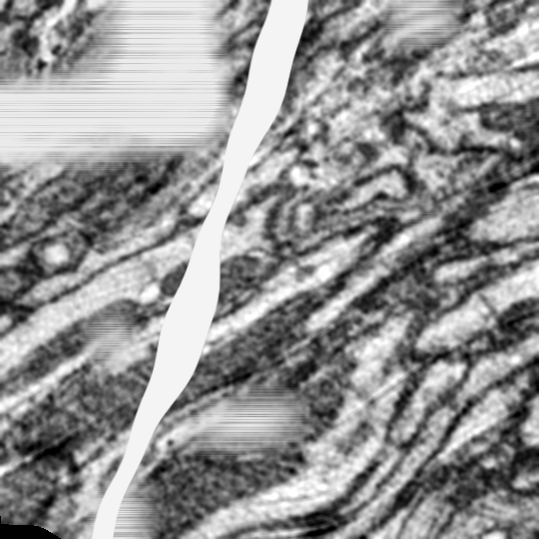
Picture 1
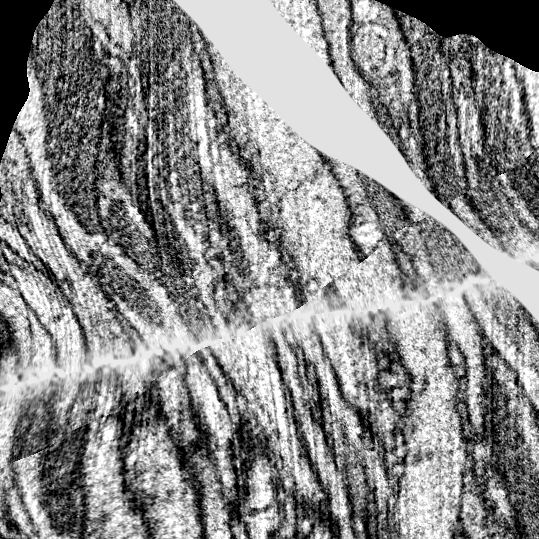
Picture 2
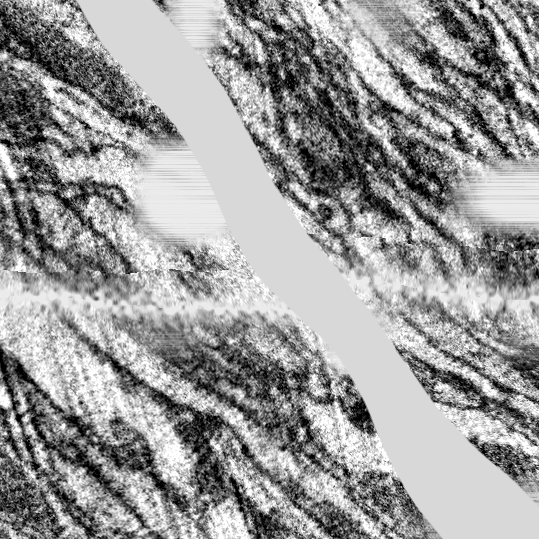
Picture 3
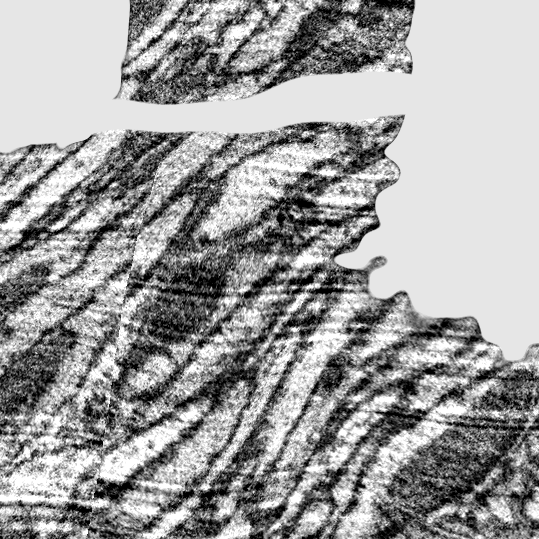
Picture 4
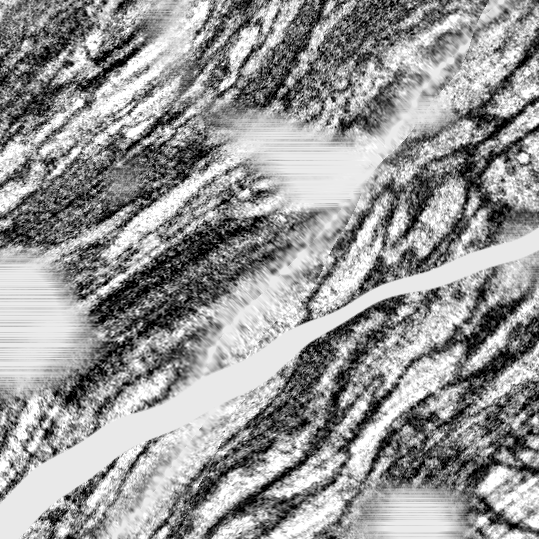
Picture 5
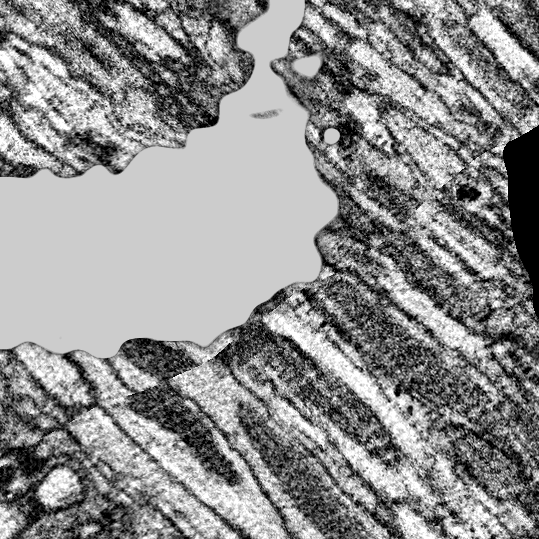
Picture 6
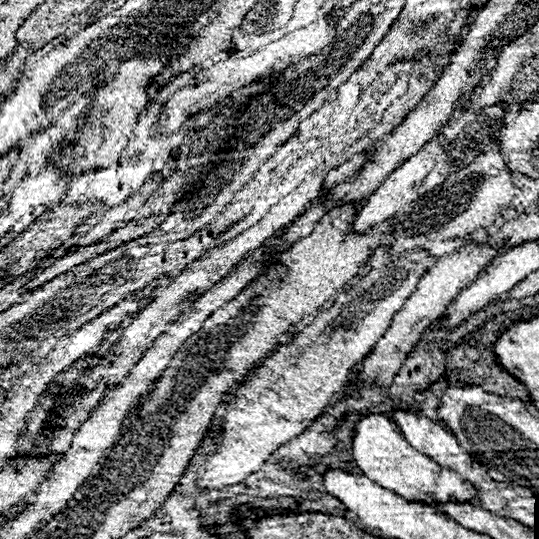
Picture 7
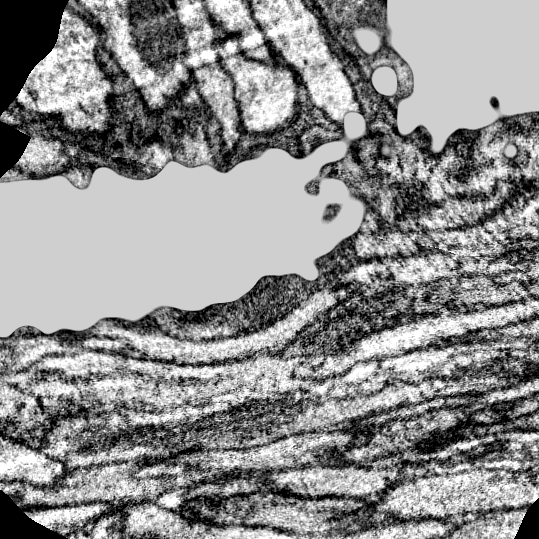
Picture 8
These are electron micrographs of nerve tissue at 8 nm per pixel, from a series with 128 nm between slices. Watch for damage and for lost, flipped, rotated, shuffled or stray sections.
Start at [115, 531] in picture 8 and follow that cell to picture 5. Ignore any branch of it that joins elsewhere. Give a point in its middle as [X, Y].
[218, 75]

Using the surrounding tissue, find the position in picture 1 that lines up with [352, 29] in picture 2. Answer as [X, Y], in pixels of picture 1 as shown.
[47, 283]

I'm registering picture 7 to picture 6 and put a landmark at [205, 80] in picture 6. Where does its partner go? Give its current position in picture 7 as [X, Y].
[290, 54]

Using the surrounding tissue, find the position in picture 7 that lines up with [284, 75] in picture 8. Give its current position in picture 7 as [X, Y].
[361, 463]

